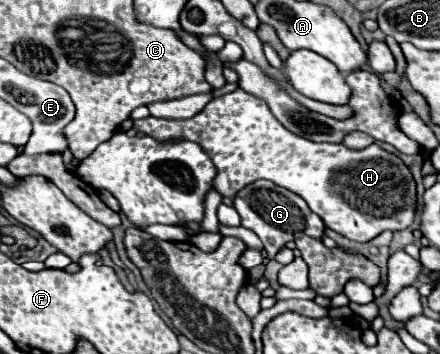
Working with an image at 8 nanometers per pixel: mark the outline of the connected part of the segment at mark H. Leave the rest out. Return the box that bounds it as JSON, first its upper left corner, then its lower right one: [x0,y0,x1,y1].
[127,88,415,242]

